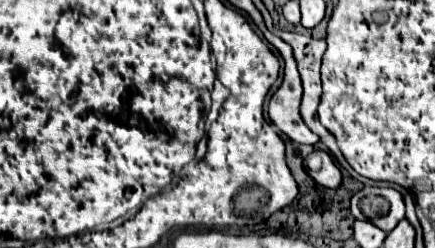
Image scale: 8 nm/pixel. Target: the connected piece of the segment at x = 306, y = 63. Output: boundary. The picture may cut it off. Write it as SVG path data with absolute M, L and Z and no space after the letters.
M274 30L276 36L280 36L284 42L288 42L294 50L294 58L298 62L298 70L302 76L302 86L304 86L304 94L302 94L302 104L300 104L300 116L304 120L304 124L320 136L320 142L328 148L328 152L338 160L338 164L346 170L346 162L342 152L338 150L334 136L320 124L318 116L316 116L316 108L320 102L320 60L326 52L326 40L314 40L312 36L302 36L302 34L294 34L294 32L282 32L282 30Z

